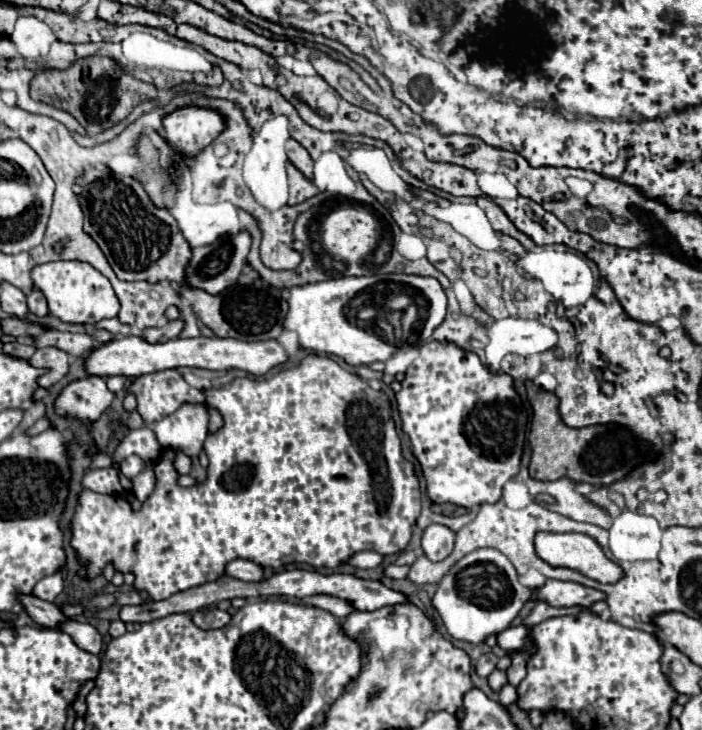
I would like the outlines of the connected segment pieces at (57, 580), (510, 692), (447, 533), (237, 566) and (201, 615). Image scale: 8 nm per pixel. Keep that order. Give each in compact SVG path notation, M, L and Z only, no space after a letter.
M55 573L55 575L51 575L51 577L41 579L41 581L35 585L35 591L33 591L33 593L35 593L39 599L43 599L43 601L53 603L55 597L57 597L63 589L65 589L63 577L61 577L61 573Z
M509 683L504 685L499 691L499 702L504 706L515 703L517 701L517 698L518 695L516 687L512 686Z
M431 523L425 531L423 531L423 551L431 561L443 561L451 551L453 551L453 543L455 543L455 533L439 523Z
M235 559L227 563L225 573L241 581L261 581L263 579L263 567L249 559Z
M205 607L193 613L193 621L197 627L201 629L217 629L227 625L231 619L231 615L227 611L219 611L217 607Z

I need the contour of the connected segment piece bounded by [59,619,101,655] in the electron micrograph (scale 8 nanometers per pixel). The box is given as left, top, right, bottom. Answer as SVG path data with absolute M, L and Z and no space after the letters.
M67 619L67 621L63 621L63 623L59 625L59 629L65 631L65 633L69 633L69 635L73 637L73 641L75 641L81 649L85 649L85 651L89 651L89 653L95 653L95 655L101 651L101 635L97 633L97 629L95 629L93 625Z

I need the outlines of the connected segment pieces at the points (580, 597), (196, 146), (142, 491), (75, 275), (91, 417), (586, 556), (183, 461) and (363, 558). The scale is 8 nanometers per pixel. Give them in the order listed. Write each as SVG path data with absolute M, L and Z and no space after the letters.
M549 579L541 589L537 589L533 593L533 599L541 599L541 601L547 601L549 605L557 605L557 607L573 607L573 605L591 607L593 603L603 601L605 593L591 589L591 587L583 587L573 581Z
M197 105L179 107L161 117L163 139L179 161L195 157L225 129L225 117L215 109Z
M147 465L135 479L133 479L133 493L143 503L155 489L155 471L153 465Z
M49 261L31 269L35 287L45 295L49 311L63 323L97 323L107 317L117 317L119 299L105 275L83 261Z
M87 377L71 381L57 397L57 413L93 423L111 405L113 393L107 389L103 377Z
M537 533L535 549L537 549L537 555L543 561L551 563L553 567L569 567L569 569L581 571L583 575L597 579L601 583L615 583L623 577L623 569L605 557L605 553L597 545L597 541L593 541L591 537L581 535L581 533Z
M175 453L175 461L173 461L173 467L177 469L177 473L181 475L187 475L189 469L191 469L191 459L183 453Z
M361 551L361 553L355 553L349 563L353 567L359 567L359 569L373 569L373 567L379 567L383 563L383 555L375 553L375 551Z

